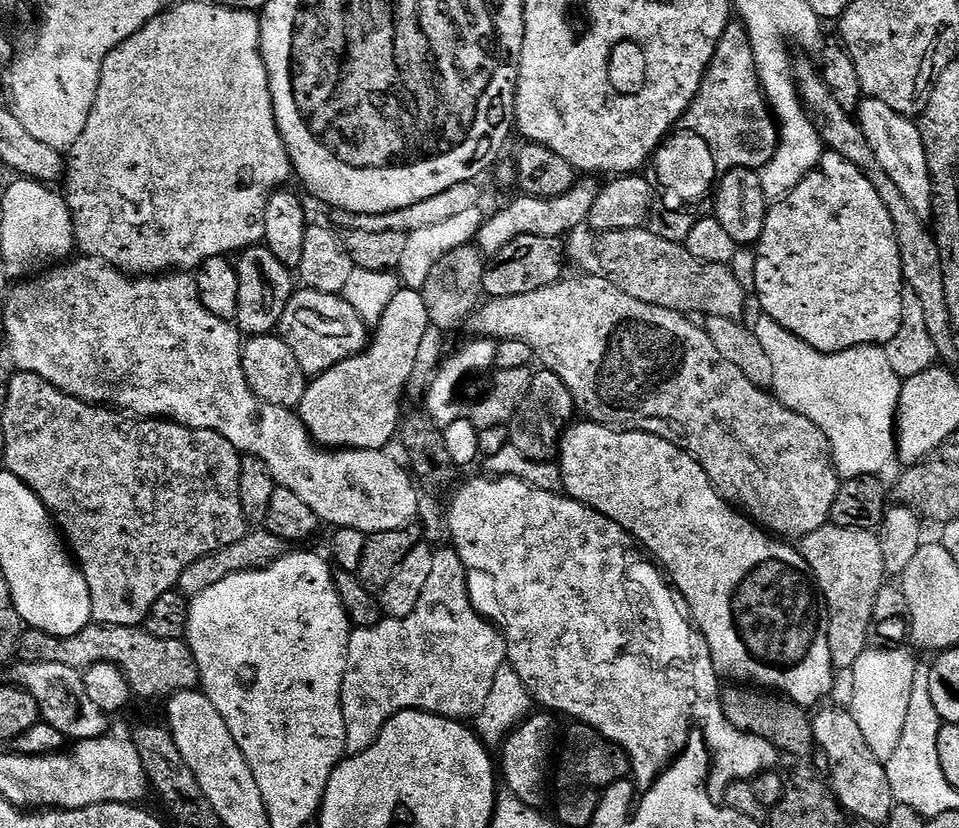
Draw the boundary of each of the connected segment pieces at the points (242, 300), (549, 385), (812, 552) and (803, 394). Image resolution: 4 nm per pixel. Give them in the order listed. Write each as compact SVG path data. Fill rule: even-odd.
M253 246L239 253L235 261L238 274L238 314L234 321L245 337L266 336L275 333L280 327L282 314L294 291L293 269L282 266L274 254L263 246Z
M547 370L532 372L532 385L522 398L518 410L507 425L508 443L517 448L518 454L524 456L525 461L540 462L557 451L562 433L573 423L572 412L577 411L577 406L572 401L570 390L558 378L558 374Z
M829 522L805 536L798 547L826 609L832 666L837 673L851 673L854 662L869 647L874 598L886 584L879 535L867 528L843 528Z
M763 314L757 315L757 317L756 324L754 323L754 331L758 342L762 342L762 350L766 350L766 358L770 358L770 366L774 366L774 378L772 379L770 388L776 399L785 408L789 408L806 418L810 418L810 422L814 422L814 426L818 426L818 430L822 430L822 434L828 439L828 450L832 454L832 463L836 465L837 473L844 480L852 480L855 476L875 476L883 473L883 468L891 460L895 461L897 459L896 411L898 410L898 398L900 397L900 386L902 383L894 374L894 370L890 370L890 362L886 362L886 354L884 353L883 347L869 346L867 348L851 348L845 352L819 352L810 347L806 342L799 340L794 334L790 334L790 330L778 326L778 322L774 322L770 317Z

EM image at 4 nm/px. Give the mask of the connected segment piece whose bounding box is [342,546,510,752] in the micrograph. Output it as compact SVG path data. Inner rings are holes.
M445 546L444 549L436 550L433 554L434 563L431 568L431 575L426 581L426 586L422 587L421 598L414 608L414 612L409 617L401 620L381 619L380 623L372 628L352 628L352 633L348 639L348 653L346 654L346 674L342 678L342 718L346 722L346 749L356 752L365 752L378 738L382 726L394 714L405 712L411 708L417 708L420 712L433 712L436 716L444 716L447 720L459 720L461 722L471 721L486 706L486 698L490 690L494 687L494 674L505 667L506 658L509 659L510 653L504 644L504 633L499 627L487 624L479 616L477 609L470 602L468 597L468 574L462 566L462 558L458 558L455 548Z

